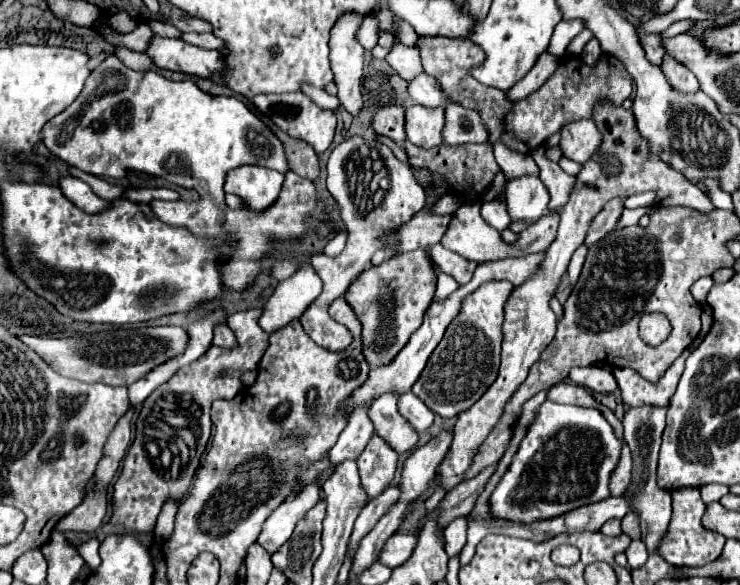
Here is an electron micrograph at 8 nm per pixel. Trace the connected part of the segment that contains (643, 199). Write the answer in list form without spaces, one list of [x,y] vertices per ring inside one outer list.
[[[639,194],[639,196],[631,196],[625,200],[625,208],[641,208],[641,206],[649,206],[655,200],[655,194]]]

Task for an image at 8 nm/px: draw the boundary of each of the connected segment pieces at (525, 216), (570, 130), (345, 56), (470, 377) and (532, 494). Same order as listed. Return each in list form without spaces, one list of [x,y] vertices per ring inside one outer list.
[[[539,176],[511,178],[505,188],[511,220],[539,220],[547,212],[549,192]]]
[[[579,120],[561,130],[561,150],[569,160],[585,164],[601,146],[601,132],[593,120]]]
[[[343,12],[337,20],[337,24],[331,30],[331,40],[329,40],[329,48],[331,48],[331,70],[335,74],[335,82],[337,82],[337,98],[341,100],[341,106],[351,114],[351,116],[359,116],[361,108],[363,108],[363,96],[361,96],[361,78],[363,78],[363,46],[357,42],[357,30],[363,22],[363,16],[355,16],[353,12]]]
[[[505,280],[487,282],[463,300],[459,316],[447,328],[443,340],[433,350],[421,378],[411,388],[437,416],[453,418],[471,408],[493,384],[499,372],[499,354],[503,342],[503,308],[513,286]]]
[[[545,400],[523,438],[511,468],[491,496],[491,512],[513,522],[535,522],[561,516],[583,504],[601,502],[611,496],[609,476],[615,470],[619,456],[621,440],[599,410]]]

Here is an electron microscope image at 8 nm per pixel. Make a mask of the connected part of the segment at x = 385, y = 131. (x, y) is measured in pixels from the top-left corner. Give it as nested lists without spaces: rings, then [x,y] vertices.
[[[387,106],[381,108],[371,122],[371,128],[381,134],[381,136],[389,136],[391,140],[395,140],[397,144],[401,144],[405,140],[405,108],[401,106]]]

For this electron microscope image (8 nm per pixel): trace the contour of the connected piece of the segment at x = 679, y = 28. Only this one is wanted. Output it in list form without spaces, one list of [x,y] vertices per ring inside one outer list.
[[[681,20],[681,22],[675,22],[675,24],[671,24],[667,30],[659,32],[659,36],[661,36],[661,38],[665,38],[665,36],[677,36],[677,34],[683,34],[683,32],[687,32],[689,24],[693,24],[693,22],[691,22],[691,20]]]

